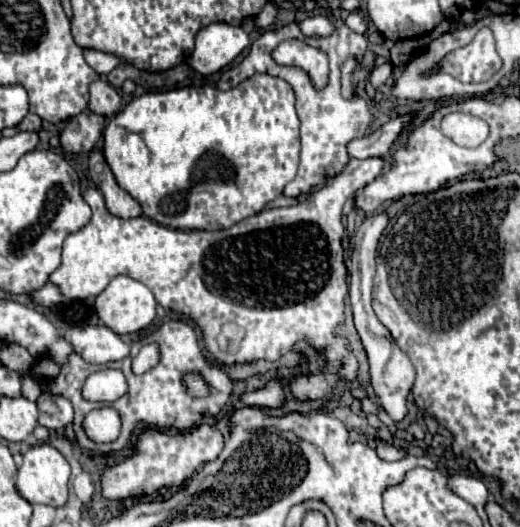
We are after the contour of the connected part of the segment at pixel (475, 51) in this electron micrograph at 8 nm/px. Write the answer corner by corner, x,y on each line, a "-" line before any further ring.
482,28
470,44
458,48
452,54
456,58
456,66
460,66
460,80
482,82
488,78
486,66
496,66
496,70
502,68
490,28

